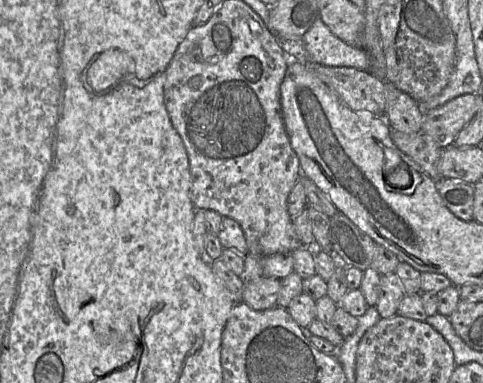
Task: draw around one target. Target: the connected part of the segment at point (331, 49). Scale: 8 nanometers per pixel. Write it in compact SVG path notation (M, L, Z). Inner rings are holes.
M321 18L313 23L302 40L311 61L330 67L351 67L359 70L370 68L367 52L339 39Z

